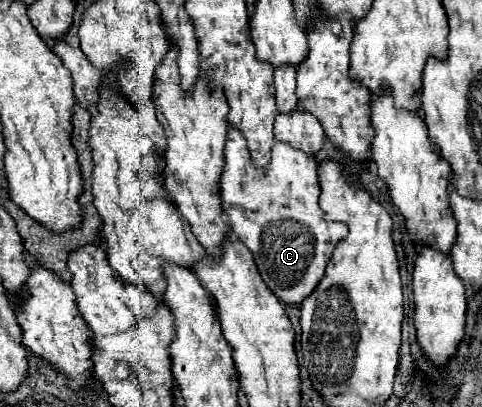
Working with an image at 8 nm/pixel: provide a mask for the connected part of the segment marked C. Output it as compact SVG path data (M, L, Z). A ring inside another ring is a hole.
M305 109L277 113L275 137L271 163L267 167L257 167L249 157L245 137L239 129L229 125L225 143L225 169L219 191L231 231L253 253L263 281L283 303L295 307L305 297L309 297L309 293L321 281L333 247L347 235L347 225L339 221L327 221L325 211L319 207L319 163L311 155L321 149L325 133L317 117L309 115Z

